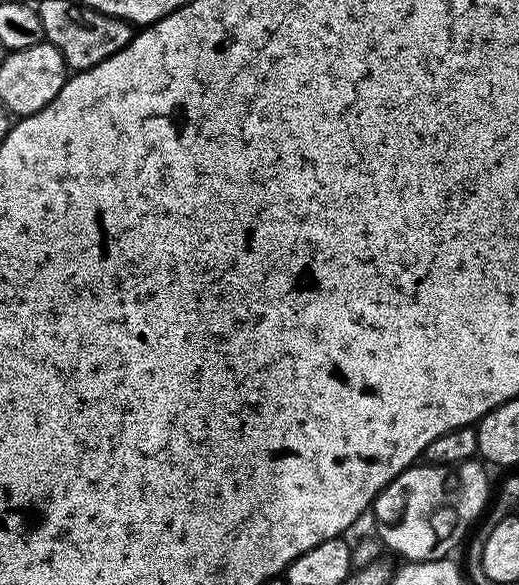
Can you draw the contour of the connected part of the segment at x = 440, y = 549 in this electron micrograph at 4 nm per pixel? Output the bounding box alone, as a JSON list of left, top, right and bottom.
[374,461,490,563]

